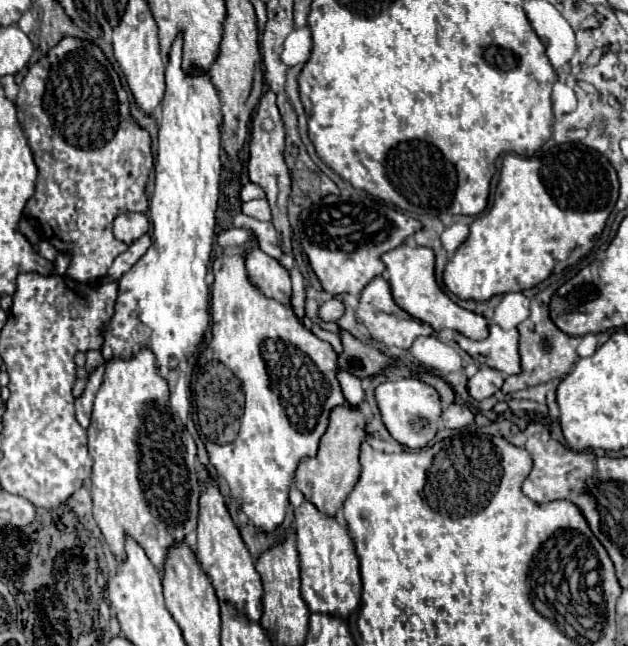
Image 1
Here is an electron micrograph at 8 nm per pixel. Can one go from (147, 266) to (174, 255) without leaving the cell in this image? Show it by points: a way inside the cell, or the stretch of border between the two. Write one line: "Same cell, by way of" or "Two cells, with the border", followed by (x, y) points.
Same cell, by way of (160, 265)

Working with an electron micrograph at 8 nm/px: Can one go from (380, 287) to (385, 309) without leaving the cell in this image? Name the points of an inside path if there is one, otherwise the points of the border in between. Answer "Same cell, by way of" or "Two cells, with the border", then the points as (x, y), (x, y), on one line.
Same cell, by way of (385, 298)

